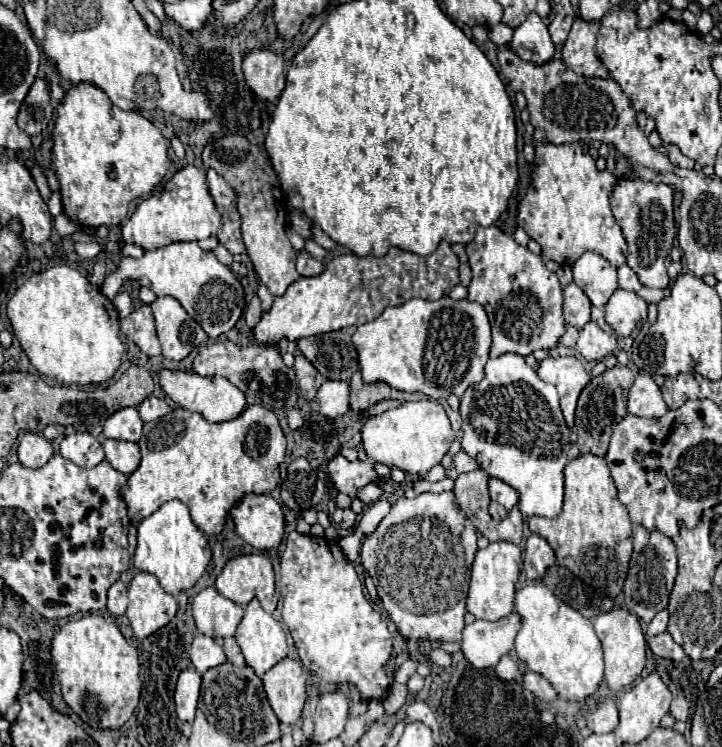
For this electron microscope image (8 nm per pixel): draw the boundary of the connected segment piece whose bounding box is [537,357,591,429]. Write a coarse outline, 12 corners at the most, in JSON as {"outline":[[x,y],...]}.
{"outline":[[547,357],[537,375],[557,387],[567,427],[591,381],[575,357]]}

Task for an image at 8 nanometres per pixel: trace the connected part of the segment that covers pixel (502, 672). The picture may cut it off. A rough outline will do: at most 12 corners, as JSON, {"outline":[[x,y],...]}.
{"outline":[[503,657],[494,668],[499,679],[523,685],[519,667]]}

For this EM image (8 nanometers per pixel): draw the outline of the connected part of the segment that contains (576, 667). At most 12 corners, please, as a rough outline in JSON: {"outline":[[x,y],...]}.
{"outline":[[543,581],[517,589],[515,653],[567,701],[603,681],[591,621]]}

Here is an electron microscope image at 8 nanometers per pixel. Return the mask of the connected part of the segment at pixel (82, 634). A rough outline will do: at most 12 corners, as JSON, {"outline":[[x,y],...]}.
{"outline":[[101,615],[69,621],[51,655],[63,699],[121,729],[141,697],[135,647]]}

